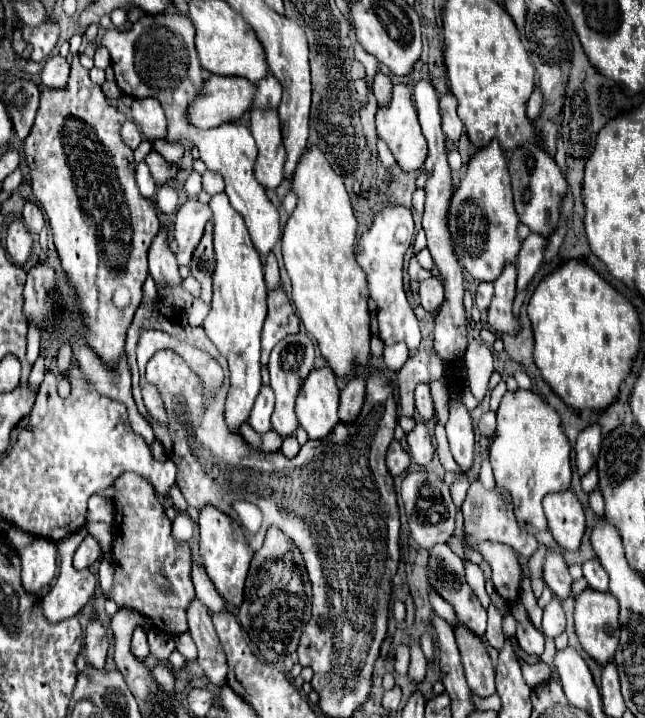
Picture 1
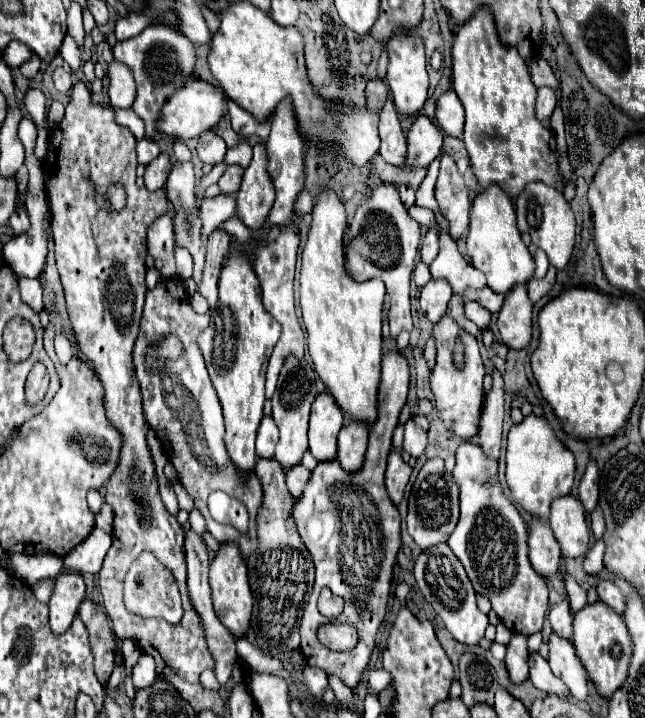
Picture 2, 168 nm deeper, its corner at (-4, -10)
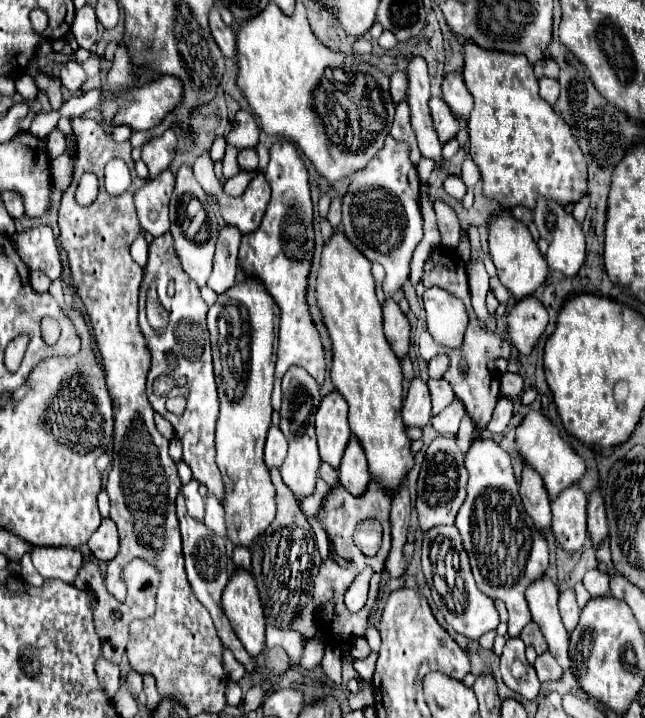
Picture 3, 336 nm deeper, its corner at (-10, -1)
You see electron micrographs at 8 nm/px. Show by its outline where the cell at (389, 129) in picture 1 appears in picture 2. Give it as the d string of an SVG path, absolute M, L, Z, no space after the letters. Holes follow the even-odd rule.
M424 114L412 118L408 132L408 160L410 168L426 168L442 152L442 130Z

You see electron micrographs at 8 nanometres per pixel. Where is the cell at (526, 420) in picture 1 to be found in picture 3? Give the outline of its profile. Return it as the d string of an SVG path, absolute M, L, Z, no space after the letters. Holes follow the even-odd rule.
M530 411L522 419L522 423L516 427L516 449L518 449L520 459L528 467L532 467L534 471L540 473L550 499L556 499L560 495L560 491L578 483L578 479L586 471L584 459L572 449L572 445L568 441L562 439L558 427L550 419L546 419L540 411Z

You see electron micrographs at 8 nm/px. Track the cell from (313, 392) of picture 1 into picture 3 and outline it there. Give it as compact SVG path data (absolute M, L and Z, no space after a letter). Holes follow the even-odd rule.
M338 391L328 393L320 403L316 411L316 435L322 461L338 467L350 439L348 403Z

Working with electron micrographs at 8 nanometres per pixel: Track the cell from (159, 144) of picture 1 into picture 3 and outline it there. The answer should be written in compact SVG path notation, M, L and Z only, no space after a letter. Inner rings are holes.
M182 167L176 175L176 191L174 191L174 197L176 195L196 195L200 201L206 201L206 193L202 191L202 187L194 181L194 175L192 175L192 169L190 167ZM184 171L184 173L182 173Z

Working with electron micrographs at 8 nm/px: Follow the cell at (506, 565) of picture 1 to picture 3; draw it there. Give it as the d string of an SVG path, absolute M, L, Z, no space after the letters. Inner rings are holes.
M474 439L466 453L466 501L456 515L456 527L470 557L472 575L482 593L502 599L508 609L508 635L518 637L532 621L526 589L548 569L548 545L522 507L510 455L492 439Z

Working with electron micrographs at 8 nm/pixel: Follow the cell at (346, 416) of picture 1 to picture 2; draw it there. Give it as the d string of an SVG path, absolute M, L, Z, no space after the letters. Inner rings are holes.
M350 420L338 436L338 462L344 470L356 472L364 464L368 444L368 428L362 422Z

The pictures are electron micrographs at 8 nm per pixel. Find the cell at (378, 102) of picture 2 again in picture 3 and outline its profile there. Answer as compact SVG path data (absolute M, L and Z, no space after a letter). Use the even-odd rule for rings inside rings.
M394 71L390 75L390 95L392 101L398 103L398 99L406 99L406 79L404 79L404 71Z

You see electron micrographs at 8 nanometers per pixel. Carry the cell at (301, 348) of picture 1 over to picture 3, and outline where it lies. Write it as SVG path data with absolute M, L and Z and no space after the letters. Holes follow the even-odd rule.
M290 367L282 379L282 409L280 409L280 429L288 439L288 457L284 459L280 473L284 483L296 493L296 497L310 495L314 491L318 467L320 467L320 455L314 435L314 415L320 405L320 389L312 375L308 375L300 367Z

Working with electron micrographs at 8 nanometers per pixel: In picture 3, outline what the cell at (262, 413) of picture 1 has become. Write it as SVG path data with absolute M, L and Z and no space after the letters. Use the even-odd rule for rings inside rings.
M272 425L268 431L268 439L266 439L266 451L264 451L264 459L266 465L272 467L280 467L280 463L284 463L284 455L286 455L288 443L284 433L280 431L278 425Z

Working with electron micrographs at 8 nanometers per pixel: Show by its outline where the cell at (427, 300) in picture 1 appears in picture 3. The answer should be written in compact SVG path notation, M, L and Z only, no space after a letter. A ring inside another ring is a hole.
M428 287L424 291L424 309L428 331L432 333L436 343L458 347L468 323L464 305L460 305L458 299L448 295L444 289Z

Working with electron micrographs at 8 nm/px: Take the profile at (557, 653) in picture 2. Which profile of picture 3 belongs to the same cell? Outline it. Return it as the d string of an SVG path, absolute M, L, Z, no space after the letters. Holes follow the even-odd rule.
M538 579L528 587L526 591L528 607L532 609L532 617L542 629L542 635L548 641L548 651L552 657L560 663L562 669L570 669L570 657L568 657L568 641L570 633L562 625L556 601L558 601L558 587L548 579Z

